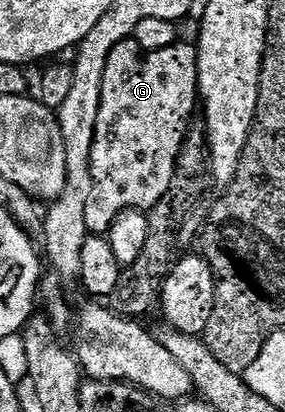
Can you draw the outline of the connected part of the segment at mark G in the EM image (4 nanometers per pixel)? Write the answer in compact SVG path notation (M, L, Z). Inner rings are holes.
M127 40L112 48L108 68L104 68L104 88L100 96L100 116L96 116L96 132L92 144L92 192L84 208L87 231L94 236L109 235L110 226L125 210L150 211L168 192L176 172L178 157L188 131L190 117L196 114L198 97L198 48L185 40L163 50L142 50Z

